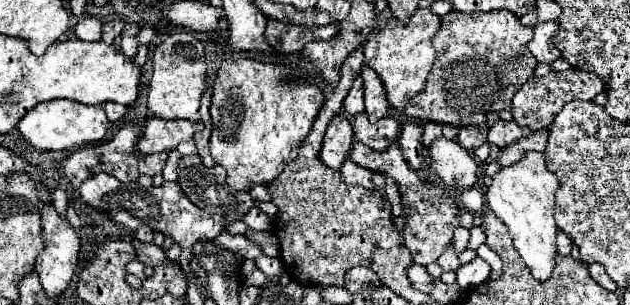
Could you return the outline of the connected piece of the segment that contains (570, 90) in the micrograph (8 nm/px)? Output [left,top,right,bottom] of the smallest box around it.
[512,70,604,130]

